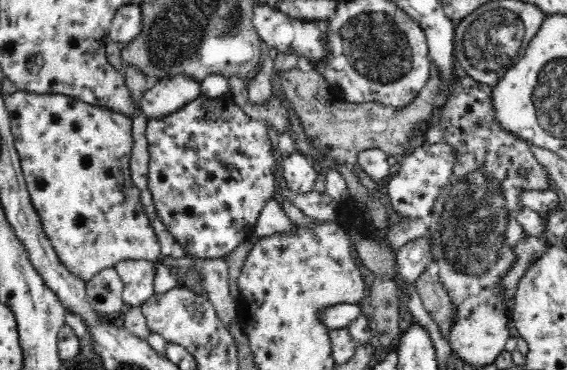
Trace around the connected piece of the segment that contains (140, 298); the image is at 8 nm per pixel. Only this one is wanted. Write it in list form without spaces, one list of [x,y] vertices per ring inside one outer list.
[[[123,260],[113,267],[122,278],[124,290],[122,300],[131,307],[141,307],[149,298],[155,296],[153,287],[154,262],[133,262]]]

